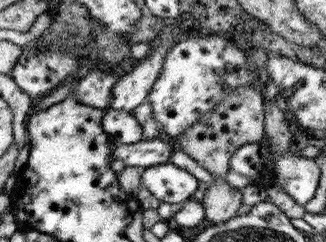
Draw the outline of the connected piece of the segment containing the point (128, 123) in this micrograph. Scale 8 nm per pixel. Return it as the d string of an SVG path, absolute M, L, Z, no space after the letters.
M109 110L103 115L101 126L110 141L130 144L141 140L141 126L132 113Z

